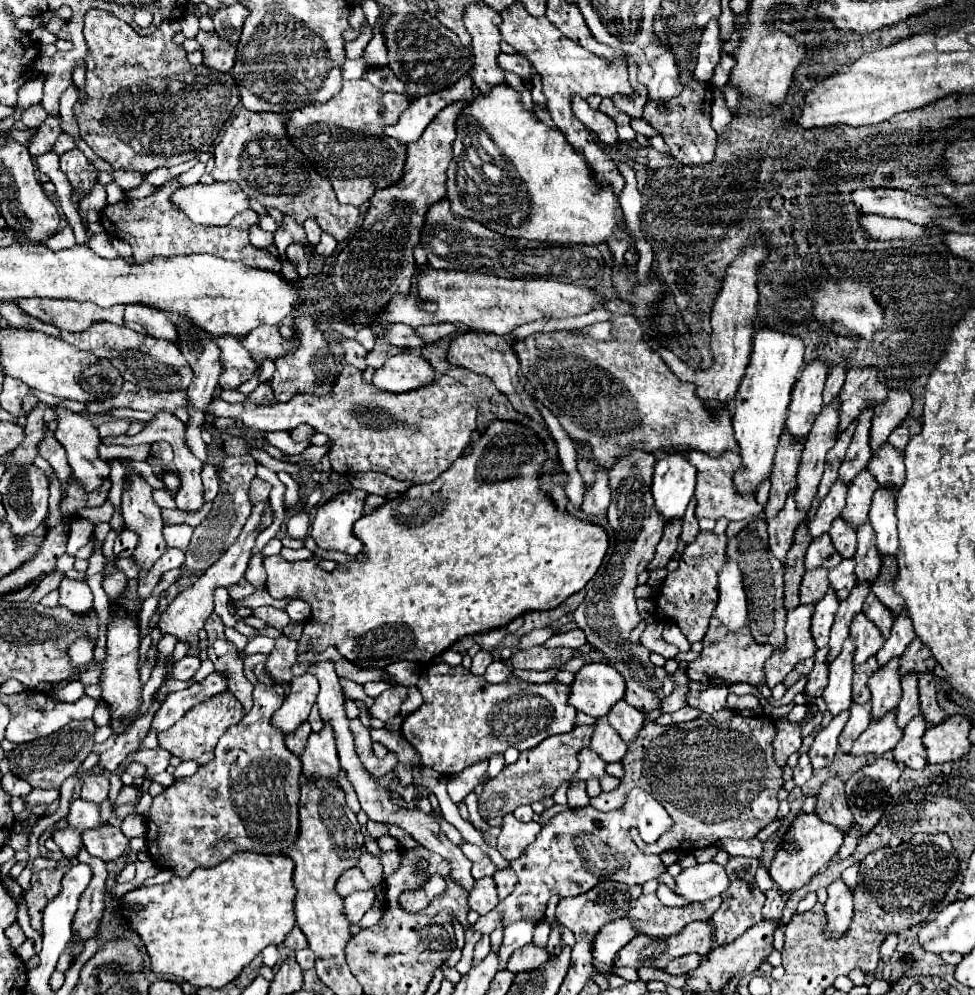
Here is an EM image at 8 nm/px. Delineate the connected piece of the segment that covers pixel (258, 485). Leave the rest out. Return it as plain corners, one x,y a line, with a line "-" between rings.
255,477
251,481
251,487
249,487
249,499
251,499
251,503
267,501
269,499
269,491
271,491
271,485
267,481
261,481
259,477

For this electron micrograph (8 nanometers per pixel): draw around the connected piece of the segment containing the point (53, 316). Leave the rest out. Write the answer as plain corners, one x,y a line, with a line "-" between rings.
17,299
15,305
45,323
51,323
63,331
83,331
93,321
111,321
121,325
123,323
123,307
113,305
109,309
101,309
93,303
81,303
73,299

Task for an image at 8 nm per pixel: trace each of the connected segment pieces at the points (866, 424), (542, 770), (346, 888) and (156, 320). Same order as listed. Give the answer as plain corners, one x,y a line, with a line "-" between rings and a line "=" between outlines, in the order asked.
865,409
859,415
859,423
853,435
853,441
847,449
847,457
839,467
839,477
849,483
853,475
857,475
857,471
865,469
869,457
871,457
871,447
869,447
869,439
871,439
871,417
873,417
873,409
=
575,725
571,733
553,735
539,743
537,747
523,751
521,757
513,763
507,765
497,777
493,777
485,787
483,795
479,797
479,813
481,817
493,825
499,827
501,819
507,813
513,813
515,807
520,805
531,805
533,801
541,801
545,797
553,797
557,787
565,781
571,781
579,769
577,755
581,749
591,747
591,735
595,727
593,725
=
359,867
347,869
347,871
339,877
339,881
337,881
337,885
335,885
337,893
339,893
343,899
345,899
347,895
355,893
355,891
365,891
365,889
369,889
369,887
371,887
371,883
363,877
363,873
361,873
=
129,305
125,307
125,323
127,325
139,323
149,335
179,343
177,327
163,311
153,311
151,307
141,307
141,305

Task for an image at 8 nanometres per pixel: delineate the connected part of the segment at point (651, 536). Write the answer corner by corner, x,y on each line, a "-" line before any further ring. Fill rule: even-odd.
633,449
617,457
617,461
611,465
611,505
607,517
611,529
615,529
615,549
605,567
601,567
599,573
589,581
587,595
573,615
579,629
585,631
587,641
593,645
593,649
605,653
609,657
609,665
617,667
625,677
625,701
643,713
661,709
663,687
653,673
653,663
649,661
651,653
641,645
629,643
627,637
629,631
641,621
633,595
637,587
637,577
641,573
641,567
647,567
653,561
655,547
663,533
663,519
655,509
655,501
651,497
651,475
655,461
657,459
653,453

